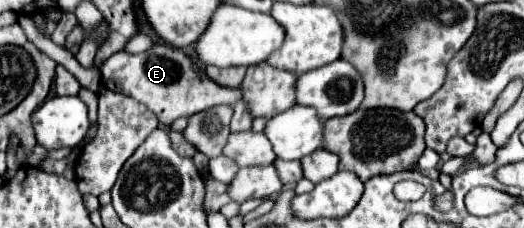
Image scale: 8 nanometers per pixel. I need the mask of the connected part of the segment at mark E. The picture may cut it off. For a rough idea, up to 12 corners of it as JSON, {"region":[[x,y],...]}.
{"region":[[180,49],[118,51],[100,73],[108,89],[144,103],[160,125],[234,105]]}

